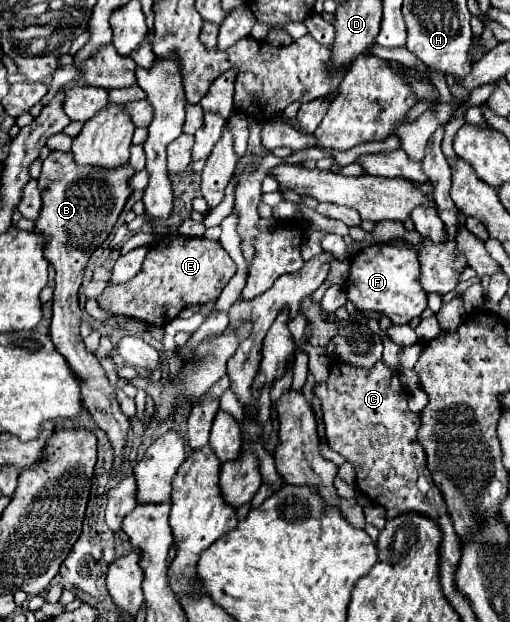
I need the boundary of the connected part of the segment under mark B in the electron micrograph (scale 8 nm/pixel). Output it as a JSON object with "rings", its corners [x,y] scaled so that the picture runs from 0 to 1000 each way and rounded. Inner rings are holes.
{"rings":[[[106,241],[86,257],[82,280],[75,286],[75,302],[82,312],[82,338],[71,354],[71,373],[86,373],[94,379],[90,415],[110,434],[110,460],[102,482],[102,518],[98,518],[98,543],[110,563],[129,576],[133,588],[161,611],[161,650],[176,662],[188,685],[212,701],[224,743],[220,756],[231,759],[243,746],[243,717],[251,704],[251,672],[239,666],[227,627],[216,621],[212,605],[184,569],[169,566],[165,550],[157,543],[157,492],[153,492],[153,466],[161,457],[161,441],[173,424],[180,405],[220,376],[224,360],[259,312],[255,286],[263,283],[263,270],[255,264],[239,264],[231,270],[192,270],[192,267],[161,267],[145,257],[141,244]]]}

